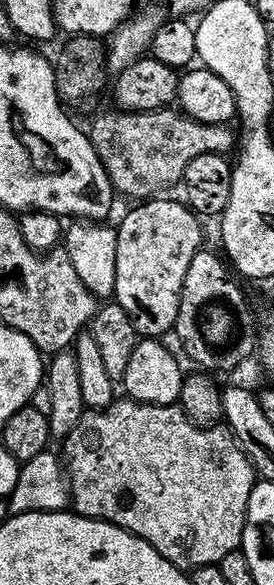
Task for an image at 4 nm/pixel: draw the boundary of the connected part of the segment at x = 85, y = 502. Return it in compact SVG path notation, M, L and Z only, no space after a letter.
M117 397L113 399L109 407L104 407L100 411L85 410L78 425L74 425L74 429L69 433L67 439L63 440L62 447L64 447L62 455L66 460L70 507L76 514L113 523L142 537L154 549L158 549L158 553L162 553L162 557L166 557L166 561L170 561L175 567L181 569L219 565L222 557L226 557L226 553L240 547L240 539L244 536L244 522L246 521L250 493L254 484L258 482L258 476L252 470L252 463L246 457L243 449L238 446L236 438L232 436L232 432L228 430L227 426L199 427L192 423L188 414L179 405L150 405L149 403L139 403L137 399Z

